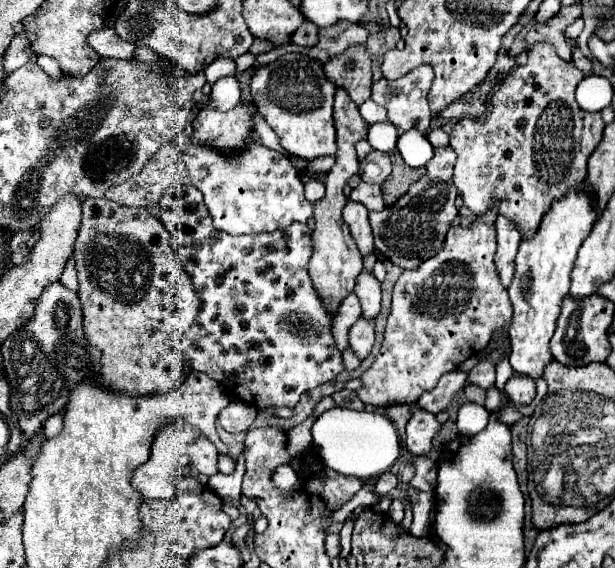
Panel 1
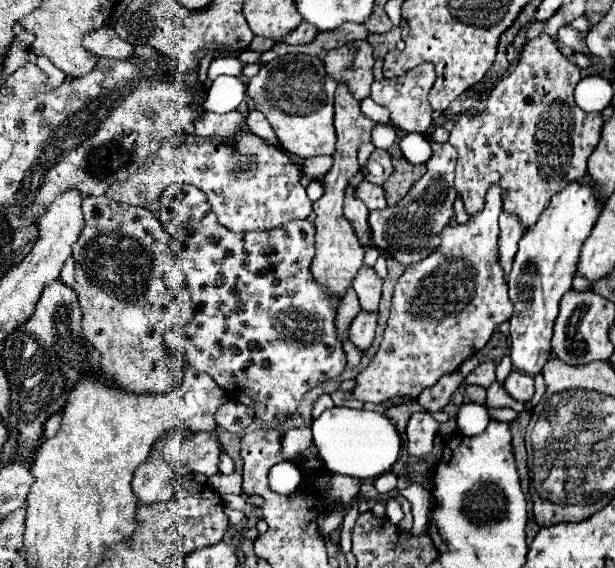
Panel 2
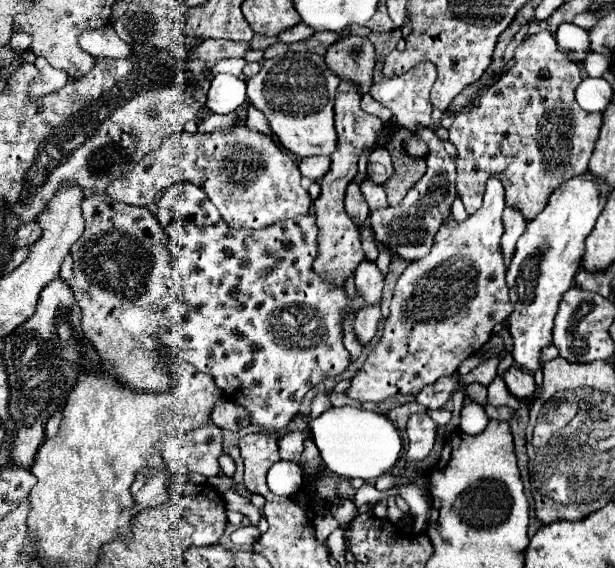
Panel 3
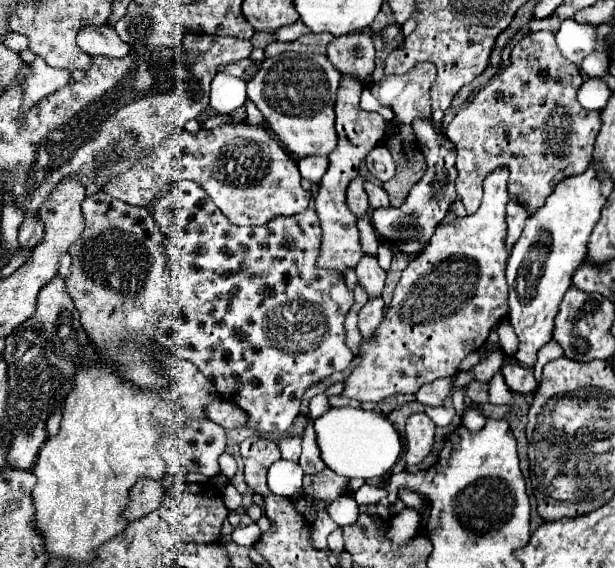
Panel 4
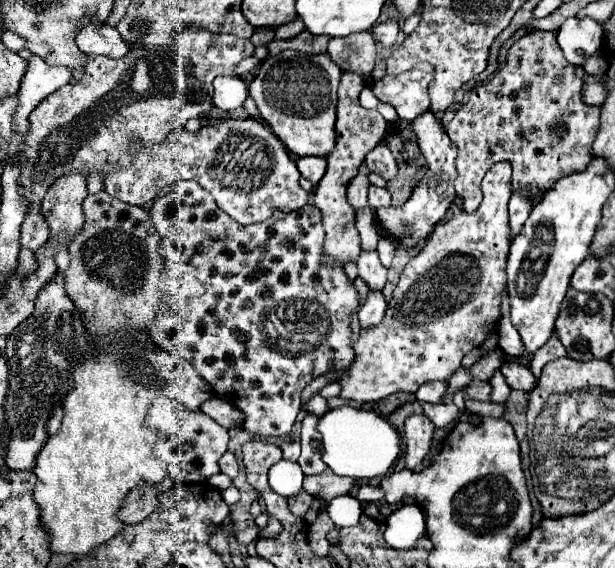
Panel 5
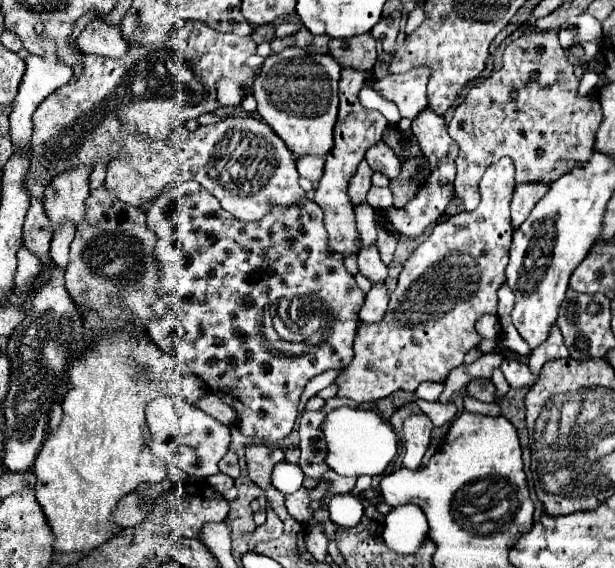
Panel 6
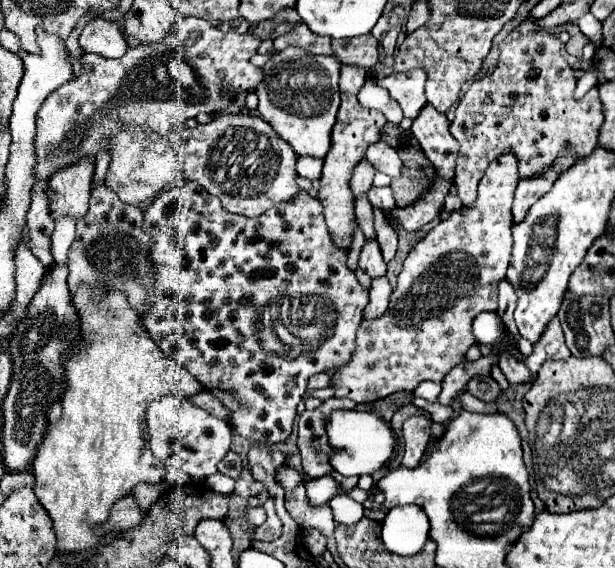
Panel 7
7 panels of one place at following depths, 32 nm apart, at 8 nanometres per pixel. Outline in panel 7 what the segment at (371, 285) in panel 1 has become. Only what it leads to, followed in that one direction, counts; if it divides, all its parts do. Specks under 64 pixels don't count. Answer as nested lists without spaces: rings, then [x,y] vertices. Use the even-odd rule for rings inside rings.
[[[370,240],[362,246],[362,252],[360,252],[360,260],[358,260],[358,266],[370,276],[370,278],[380,278],[380,276],[386,276],[386,264],[380,256],[380,248],[378,248],[378,242],[376,240]]]

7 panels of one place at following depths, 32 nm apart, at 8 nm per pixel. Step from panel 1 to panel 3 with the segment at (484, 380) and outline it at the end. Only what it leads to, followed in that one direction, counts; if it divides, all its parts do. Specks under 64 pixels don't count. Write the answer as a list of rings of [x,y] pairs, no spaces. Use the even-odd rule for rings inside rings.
[[[488,358],[484,362],[480,362],[470,374],[462,376],[460,378],[460,386],[466,386],[466,384],[472,384],[472,382],[478,382],[482,386],[488,386],[494,378],[496,378],[496,368],[498,368],[498,358]]]

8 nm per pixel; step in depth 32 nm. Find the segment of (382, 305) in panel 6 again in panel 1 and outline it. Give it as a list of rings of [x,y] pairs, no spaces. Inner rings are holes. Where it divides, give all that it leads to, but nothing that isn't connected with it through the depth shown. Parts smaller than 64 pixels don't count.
[[[358,318],[358,322],[350,328],[348,342],[350,342],[350,350],[354,352],[354,356],[362,362],[374,346],[374,322]]]

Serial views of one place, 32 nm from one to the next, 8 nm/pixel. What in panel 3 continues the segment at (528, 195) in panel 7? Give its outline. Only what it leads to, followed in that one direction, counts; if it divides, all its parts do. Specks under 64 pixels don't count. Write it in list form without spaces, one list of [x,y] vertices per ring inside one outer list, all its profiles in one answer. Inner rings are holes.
[[[506,208],[502,214],[502,224],[504,224],[502,252],[504,252],[504,264],[508,268],[508,260],[512,260],[512,252],[516,250],[516,240],[522,236],[526,222],[516,208]]]

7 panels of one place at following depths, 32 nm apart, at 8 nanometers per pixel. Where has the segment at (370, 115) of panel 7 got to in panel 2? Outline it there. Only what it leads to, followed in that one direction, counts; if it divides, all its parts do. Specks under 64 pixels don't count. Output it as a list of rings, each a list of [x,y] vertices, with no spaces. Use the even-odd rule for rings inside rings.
[[[340,84],[336,88],[336,102],[334,102],[334,126],[338,134],[336,142],[336,154],[334,154],[334,166],[324,176],[324,196],[314,202],[314,226],[316,226],[316,254],[310,264],[310,272],[314,280],[324,288],[324,292],[332,296],[344,296],[346,290],[352,286],[356,272],[362,268],[364,250],[358,244],[358,238],[352,230],[352,224],[344,218],[342,206],[344,206],[344,190],[348,186],[348,180],[360,170],[360,164],[356,160],[358,146],[362,142],[370,142],[370,130],[376,126],[376,122],[368,120],[360,112],[358,100],[352,98],[350,90]]]

